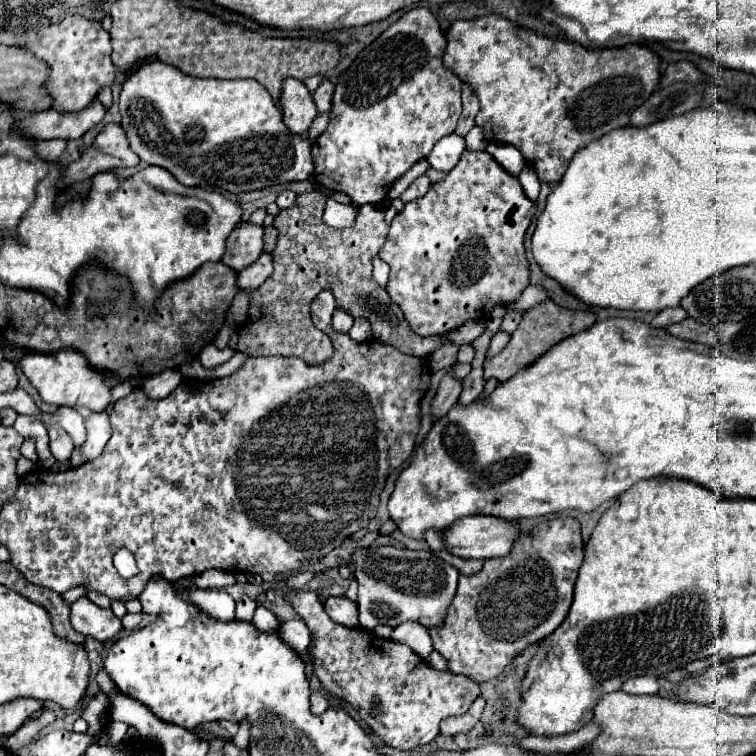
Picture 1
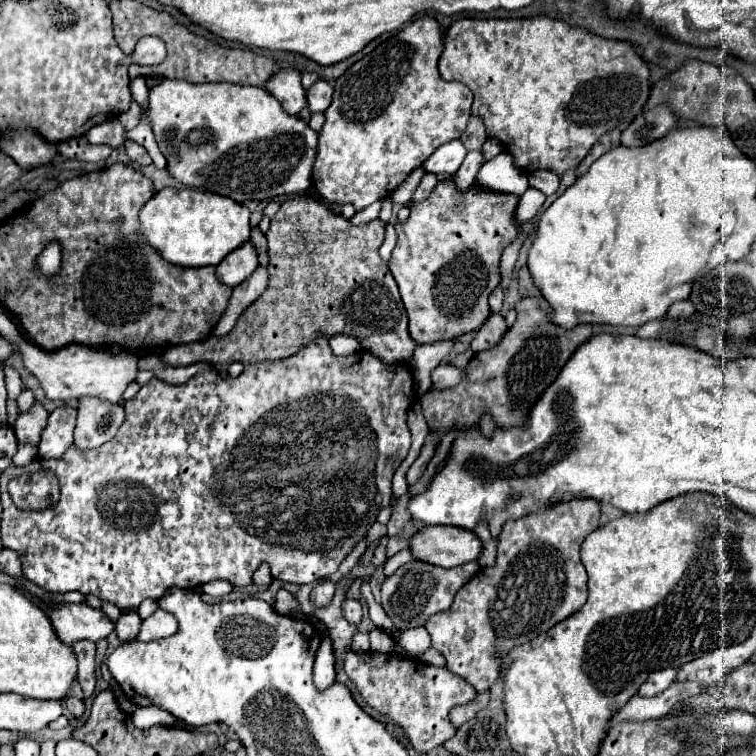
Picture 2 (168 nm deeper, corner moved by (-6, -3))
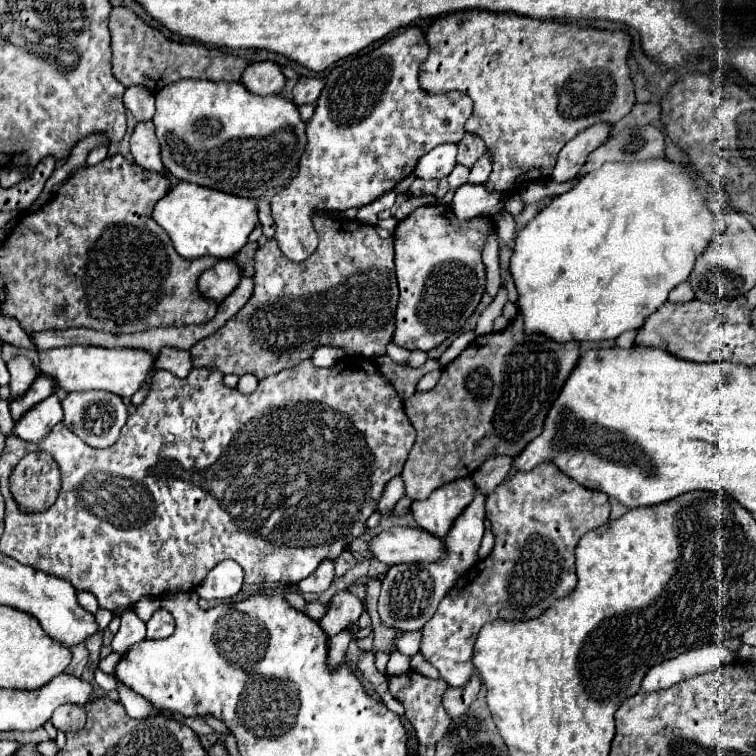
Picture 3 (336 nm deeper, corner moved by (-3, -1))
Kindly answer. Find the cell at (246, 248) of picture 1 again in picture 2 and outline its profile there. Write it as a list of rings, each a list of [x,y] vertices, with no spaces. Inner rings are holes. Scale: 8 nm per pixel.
[[[247,241],[239,249],[231,251],[217,267],[217,277],[223,281],[227,287],[237,287],[243,283],[255,269],[257,269],[257,253],[253,245]]]

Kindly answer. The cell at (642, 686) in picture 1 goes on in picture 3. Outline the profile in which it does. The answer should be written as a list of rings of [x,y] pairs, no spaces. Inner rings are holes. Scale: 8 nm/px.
[[[724,645],[698,647],[698,651],[688,651],[684,655],[678,655],[676,659],[652,667],[652,671],[648,671],[648,675],[642,679],[642,691],[652,693],[652,691],[668,689],[678,681],[690,679],[700,673],[722,669],[734,661],[736,657]]]

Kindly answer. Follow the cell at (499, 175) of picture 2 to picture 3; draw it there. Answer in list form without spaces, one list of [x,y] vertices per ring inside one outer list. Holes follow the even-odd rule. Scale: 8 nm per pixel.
[[[464,183],[452,199],[452,211],[458,215],[458,219],[496,215],[500,209],[504,209],[506,201],[508,193],[500,195],[500,191],[488,189],[486,183]]]

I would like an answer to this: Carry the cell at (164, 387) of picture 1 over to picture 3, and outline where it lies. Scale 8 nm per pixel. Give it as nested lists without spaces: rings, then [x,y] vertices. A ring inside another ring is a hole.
[[[168,349],[168,351],[160,351],[160,355],[154,361],[154,371],[156,369],[166,369],[172,375],[184,379],[188,375],[188,371],[192,369],[192,361],[188,351],[176,351],[176,349]]]

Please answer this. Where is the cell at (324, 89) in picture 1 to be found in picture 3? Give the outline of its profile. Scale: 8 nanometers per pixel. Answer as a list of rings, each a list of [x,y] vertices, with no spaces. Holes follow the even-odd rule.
[[[300,77],[296,87],[294,87],[294,103],[296,105],[304,105],[304,103],[316,103],[316,99],[320,97],[324,83],[318,77]]]

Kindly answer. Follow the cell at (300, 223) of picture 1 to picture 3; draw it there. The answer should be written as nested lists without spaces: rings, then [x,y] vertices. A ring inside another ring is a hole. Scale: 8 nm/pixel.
[[[314,215],[314,229],[318,233],[318,249],[302,263],[290,261],[282,255],[278,241],[270,237],[254,257],[254,293],[248,303],[210,337],[200,339],[192,349],[192,365],[216,369],[224,375],[252,373],[258,379],[274,375],[276,371],[294,367],[296,363],[312,357],[320,345],[344,347],[348,355],[366,359],[380,359],[386,355],[388,343],[392,343],[396,329],[396,305],[398,283],[394,275],[394,249],[392,239],[380,239],[376,227],[360,221],[334,221],[322,215]]]

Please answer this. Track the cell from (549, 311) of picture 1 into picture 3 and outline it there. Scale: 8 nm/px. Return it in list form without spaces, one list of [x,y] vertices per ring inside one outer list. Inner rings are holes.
[[[518,315],[504,331],[476,337],[464,353],[442,369],[442,377],[432,391],[414,393],[408,401],[404,401],[406,415],[418,431],[416,443],[402,471],[406,495],[410,499],[426,499],[440,485],[460,477],[470,477],[488,455],[514,457],[536,435],[540,435],[548,407],[560,393],[560,387],[580,357],[580,345],[578,341],[562,345],[542,333],[526,333],[522,321],[522,315]]]

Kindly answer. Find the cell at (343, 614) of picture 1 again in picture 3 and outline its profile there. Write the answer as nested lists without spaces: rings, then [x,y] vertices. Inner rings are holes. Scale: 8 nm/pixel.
[[[338,591],[332,597],[332,605],[328,613],[318,623],[328,637],[334,637],[342,629],[346,629],[350,623],[356,623],[362,609],[364,609],[362,601],[356,595],[352,595],[350,591]]]

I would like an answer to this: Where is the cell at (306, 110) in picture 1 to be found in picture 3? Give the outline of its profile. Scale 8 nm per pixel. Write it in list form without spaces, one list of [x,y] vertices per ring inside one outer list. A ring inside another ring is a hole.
[[[274,61],[252,63],[242,75],[242,85],[256,95],[282,95],[286,75],[282,73],[282,67]]]

